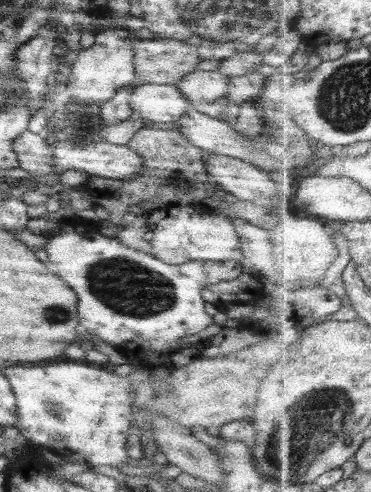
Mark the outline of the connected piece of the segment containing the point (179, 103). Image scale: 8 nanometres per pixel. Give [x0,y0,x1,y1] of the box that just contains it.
[130,84,192,122]

